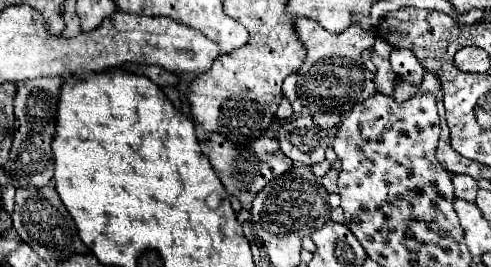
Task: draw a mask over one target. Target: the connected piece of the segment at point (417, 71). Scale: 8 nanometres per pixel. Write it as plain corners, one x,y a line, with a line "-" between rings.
394,49
390,55
390,65
394,69
394,73
412,85
420,85
422,77
424,77
424,69
420,65
420,61
412,55
412,51
408,49

